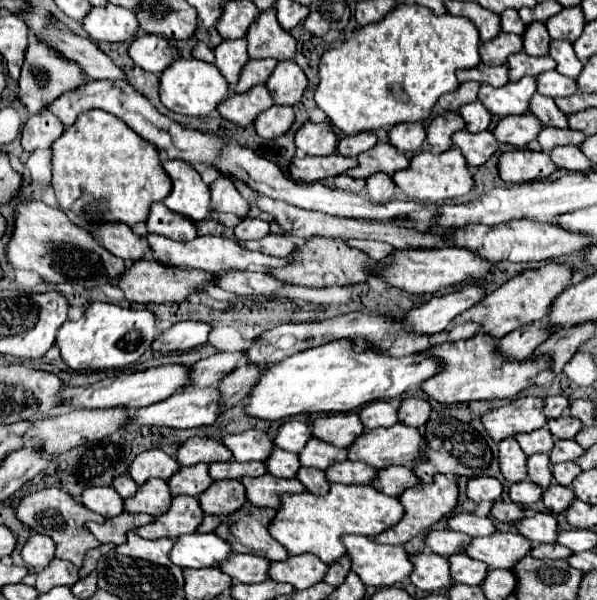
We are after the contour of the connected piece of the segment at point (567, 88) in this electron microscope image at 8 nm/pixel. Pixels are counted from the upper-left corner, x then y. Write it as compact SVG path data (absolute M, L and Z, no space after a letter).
M546 71L538 75L538 93L546 97L570 97L578 91L576 79L566 79L558 71Z

